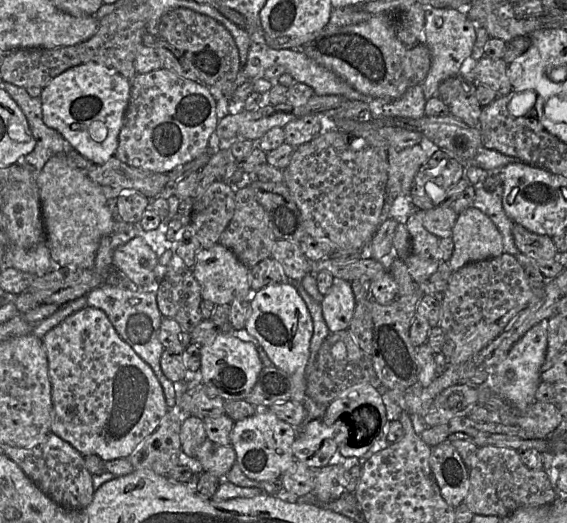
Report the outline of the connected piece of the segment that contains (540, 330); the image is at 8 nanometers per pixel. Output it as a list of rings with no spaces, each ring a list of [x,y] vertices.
[[[547,321],[531,327],[510,349],[507,356],[489,371],[485,382],[494,394],[518,410],[526,409],[535,401],[535,393],[541,382],[540,371],[547,350]]]

